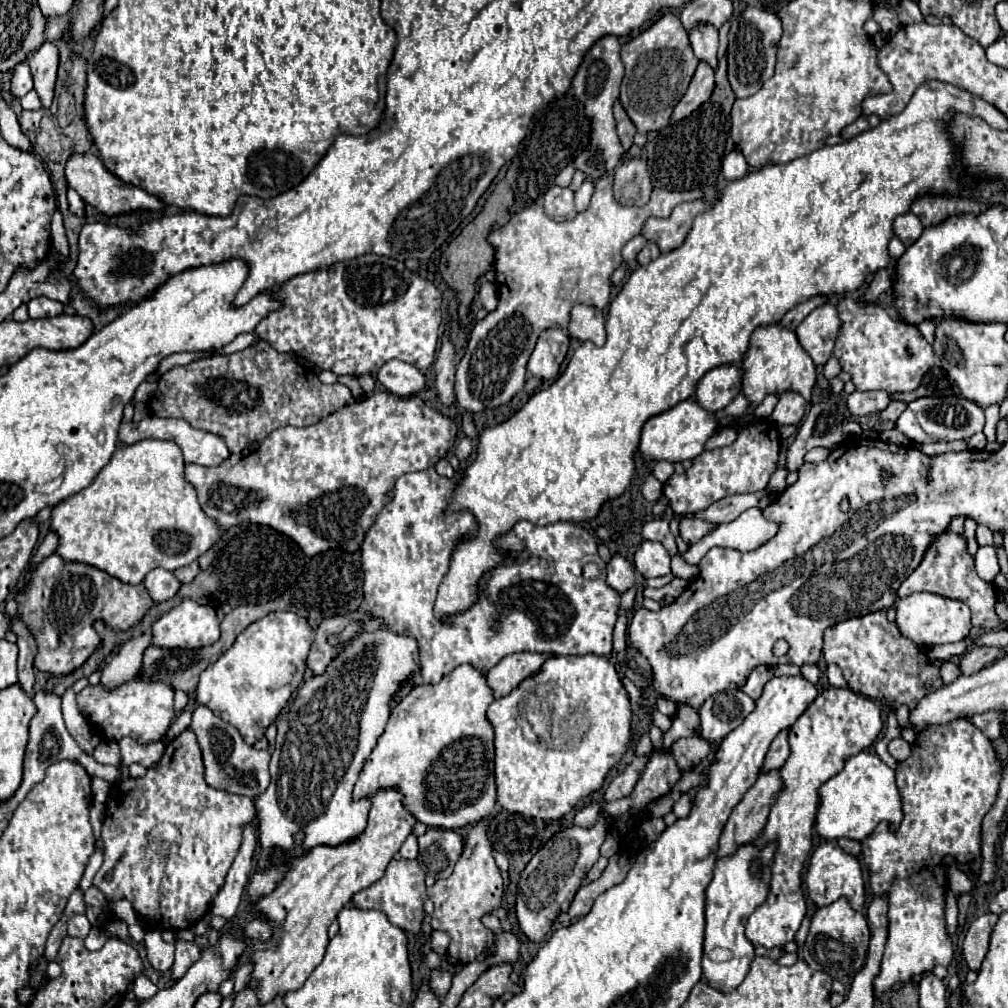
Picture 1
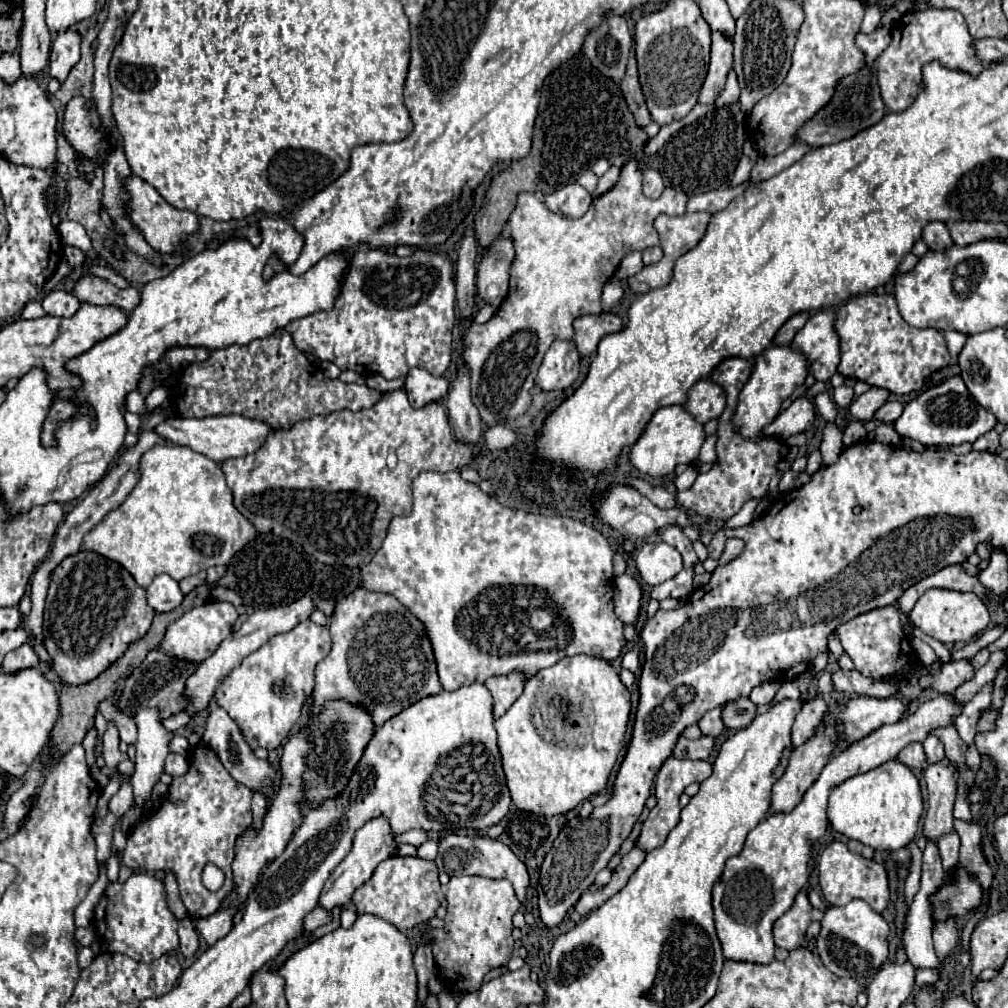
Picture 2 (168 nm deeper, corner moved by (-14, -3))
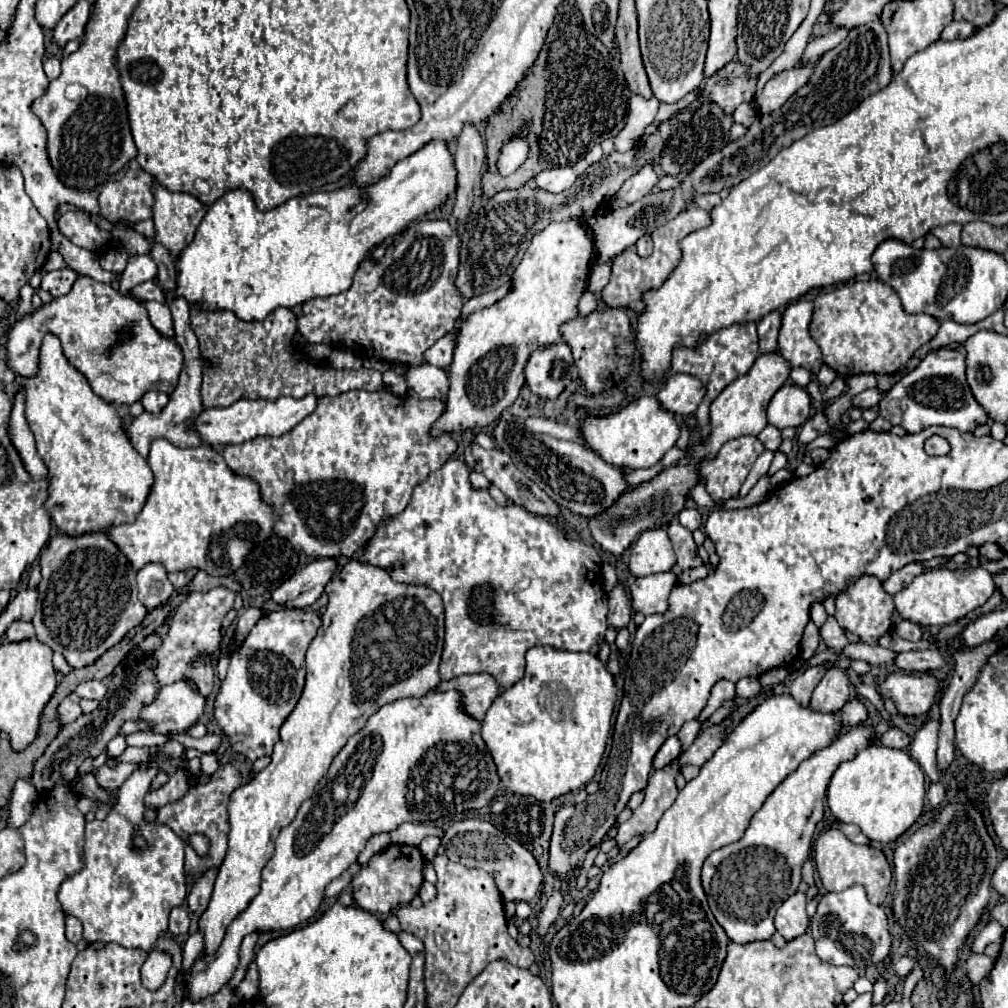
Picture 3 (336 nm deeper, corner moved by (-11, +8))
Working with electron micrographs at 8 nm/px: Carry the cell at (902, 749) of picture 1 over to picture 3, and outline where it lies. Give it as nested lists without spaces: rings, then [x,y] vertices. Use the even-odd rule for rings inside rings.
[[[890,728],[886,734],[882,734],[880,744],[882,746],[888,746],[888,748],[900,748],[900,750],[904,750],[910,744],[910,736],[904,734],[898,728]]]

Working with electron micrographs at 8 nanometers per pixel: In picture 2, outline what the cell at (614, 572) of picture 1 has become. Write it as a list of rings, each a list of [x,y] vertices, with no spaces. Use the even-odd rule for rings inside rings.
[[[625,573],[615,579],[613,603],[615,603],[615,615],[623,625],[637,621],[637,613],[641,605],[641,587],[635,581],[635,577]]]

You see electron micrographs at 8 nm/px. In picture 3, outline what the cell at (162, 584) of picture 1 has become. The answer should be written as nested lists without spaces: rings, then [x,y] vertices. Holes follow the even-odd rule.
[[[148,564],[138,572],[138,598],[148,610],[164,604],[174,592],[172,582],[168,580],[168,572],[160,564]]]

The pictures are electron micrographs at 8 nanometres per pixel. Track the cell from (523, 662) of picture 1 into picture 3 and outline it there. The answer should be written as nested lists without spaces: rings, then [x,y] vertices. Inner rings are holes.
[[[486,672],[466,674],[454,678],[452,682],[442,682],[438,686],[438,690],[450,690],[450,688],[456,688],[464,694],[464,710],[468,710],[468,714],[472,714],[476,720],[484,720],[486,710],[500,694],[498,682]]]

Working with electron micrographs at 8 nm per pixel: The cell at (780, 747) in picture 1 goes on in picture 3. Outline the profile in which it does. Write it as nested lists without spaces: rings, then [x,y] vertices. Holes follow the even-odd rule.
[[[824,666],[808,668],[806,672],[802,672],[802,674],[792,682],[792,686],[790,686],[790,694],[792,694],[792,698],[796,698],[798,704],[808,706],[810,696],[812,696],[814,688],[818,686],[818,682],[822,680],[824,674],[826,674],[826,668],[824,668]]]

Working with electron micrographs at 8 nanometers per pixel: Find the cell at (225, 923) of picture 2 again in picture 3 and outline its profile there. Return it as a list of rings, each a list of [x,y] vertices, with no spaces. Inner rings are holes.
[[[194,932],[190,934],[190,938],[184,944],[184,962],[182,962],[182,972],[178,978],[178,986],[182,984],[184,974],[188,972],[188,968],[194,964],[194,960],[198,958],[198,954],[204,950],[204,934],[202,932]]]

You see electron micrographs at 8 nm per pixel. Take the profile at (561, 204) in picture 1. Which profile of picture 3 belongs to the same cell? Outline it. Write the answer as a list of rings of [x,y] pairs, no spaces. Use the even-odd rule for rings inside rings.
[[[552,168],[552,170],[540,172],[534,180],[536,180],[536,186],[540,190],[558,194],[558,192],[564,192],[564,190],[572,188],[576,178],[578,176],[572,172],[572,168]]]

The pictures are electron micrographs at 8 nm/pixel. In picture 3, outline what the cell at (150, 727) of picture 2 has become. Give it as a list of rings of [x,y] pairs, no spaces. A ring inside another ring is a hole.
[[[150,756],[144,768],[132,772],[118,792],[116,806],[106,820],[86,822],[84,858],[86,868],[70,876],[58,888],[58,900],[66,916],[76,916],[84,924],[86,942],[116,942],[124,948],[154,950],[154,944],[168,930],[172,908],[184,906],[184,840],[168,826],[144,820],[144,794],[158,774],[158,762]],[[140,832],[150,844],[148,850],[134,850],[132,836]]]

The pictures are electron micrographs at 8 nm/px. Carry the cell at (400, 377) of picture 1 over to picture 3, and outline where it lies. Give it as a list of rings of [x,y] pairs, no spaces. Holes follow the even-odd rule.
[[[432,364],[408,366],[404,374],[410,394],[416,398],[440,398],[444,400],[448,394],[448,376],[442,368]]]

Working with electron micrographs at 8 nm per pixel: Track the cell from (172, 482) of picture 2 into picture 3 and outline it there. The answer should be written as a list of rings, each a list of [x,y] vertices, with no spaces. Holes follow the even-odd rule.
[[[156,438],[150,446],[148,466],[154,474],[154,484],[136,520],[110,526],[106,530],[108,538],[124,552],[134,570],[140,570],[150,562],[160,562],[168,572],[200,568],[208,570],[208,574],[232,576],[232,572],[242,566],[252,546],[256,546],[272,534],[274,514],[270,506],[262,502],[256,482],[252,482],[250,478],[236,476],[226,466],[222,454],[218,454],[214,448],[204,444],[196,448],[178,448],[164,438]]]

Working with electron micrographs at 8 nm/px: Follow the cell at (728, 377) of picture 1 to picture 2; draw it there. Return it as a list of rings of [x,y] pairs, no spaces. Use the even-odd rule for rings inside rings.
[[[711,379],[697,381],[687,391],[687,395],[689,395],[689,399],[685,403],[685,409],[699,423],[707,423],[711,419],[717,419],[725,409],[725,393],[723,393],[721,385],[713,383]]]

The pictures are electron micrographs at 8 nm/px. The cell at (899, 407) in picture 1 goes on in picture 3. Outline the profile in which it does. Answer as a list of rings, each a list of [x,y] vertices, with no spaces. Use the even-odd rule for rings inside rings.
[[[878,388],[864,390],[864,392],[860,392],[860,394],[854,398],[854,406],[862,408],[862,410],[864,410],[864,408],[876,408],[882,398],[884,398],[884,392],[880,392]]]

